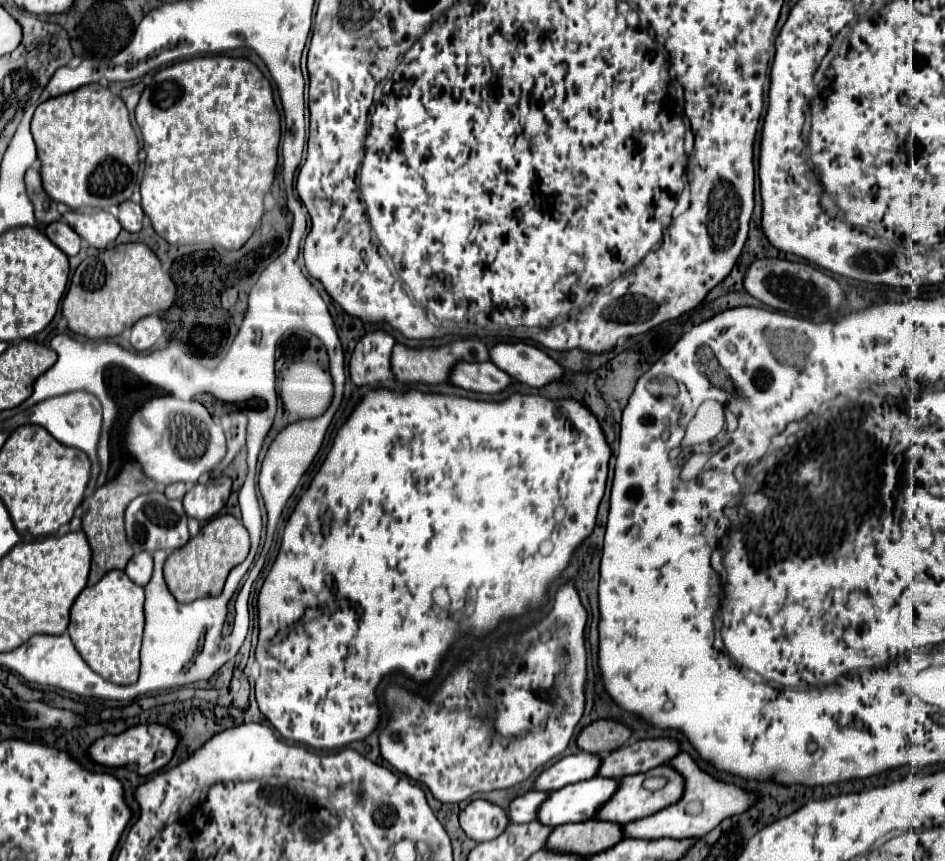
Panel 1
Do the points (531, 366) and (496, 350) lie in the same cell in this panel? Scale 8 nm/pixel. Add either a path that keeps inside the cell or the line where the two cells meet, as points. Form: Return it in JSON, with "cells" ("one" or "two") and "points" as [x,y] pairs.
{"cells":"one","points":[[514,358]]}

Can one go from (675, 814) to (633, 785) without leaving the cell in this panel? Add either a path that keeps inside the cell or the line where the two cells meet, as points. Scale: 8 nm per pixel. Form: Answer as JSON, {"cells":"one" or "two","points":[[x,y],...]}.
{"cells":"two","points":[[636,821],[650,817],[657,813],[657,811],[662,811],[665,807],[669,807],[669,805],[677,804],[681,797],[683,797],[685,788]]}

